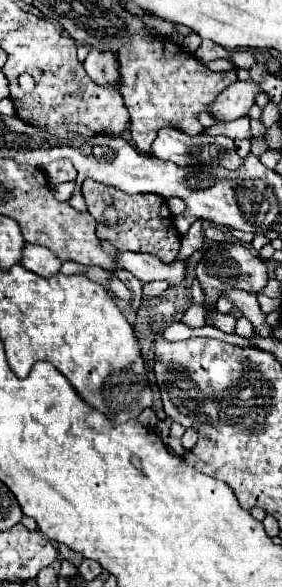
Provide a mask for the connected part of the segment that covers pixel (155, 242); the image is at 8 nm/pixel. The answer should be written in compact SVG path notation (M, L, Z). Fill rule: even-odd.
M85 180L83 182L83 198L87 202L89 214L93 218L97 218L97 238L105 240L109 244L113 244L117 250L129 250L129 252L149 252L153 256L157 256L159 260L173 262L179 248L181 248L181 238L179 232L175 230L175 226L171 224L171 212L165 204L163 198L155 196L155 194L123 194L121 190L115 190L111 186L103 186L95 180ZM107 204L115 204L117 212L119 212L119 222L117 226L103 226L103 210Z

